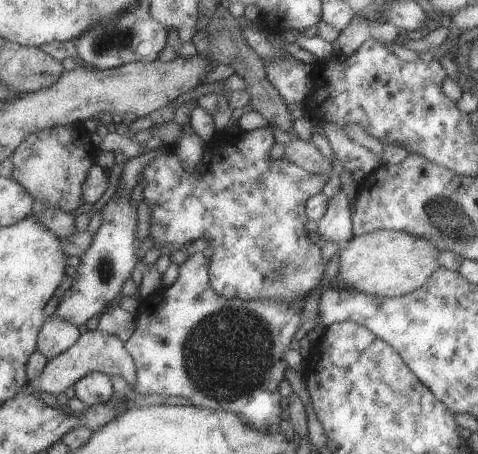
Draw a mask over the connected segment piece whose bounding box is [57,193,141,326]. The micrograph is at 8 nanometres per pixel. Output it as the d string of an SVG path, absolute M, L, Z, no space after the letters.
M116 194L102 209L103 222L93 243L83 252L78 265L78 277L62 298L57 316L73 325L86 324L92 316L102 314L108 302L120 296L120 290L133 270L138 267L136 252L141 243L137 239L137 209L130 205L130 197Z

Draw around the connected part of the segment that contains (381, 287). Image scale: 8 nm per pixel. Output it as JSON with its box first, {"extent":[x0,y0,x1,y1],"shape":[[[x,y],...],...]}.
{"extent":[339,229,441,297],"shape":[[[382,229],[354,235],[341,250],[339,270],[344,287],[379,297],[401,297],[419,289],[441,265],[431,240],[406,231]]]}

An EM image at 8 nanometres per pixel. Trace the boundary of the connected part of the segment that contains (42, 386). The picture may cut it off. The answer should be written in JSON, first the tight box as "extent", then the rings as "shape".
{"extent":[30,328,137,395],"shape":[[[99,328],[88,330],[85,334],[81,334],[78,342],[74,343],[68,352],[49,361],[42,378],[30,384],[36,389],[40,389],[40,391],[57,395],[61,392],[66,392],[70,386],[78,383],[83,376],[98,370],[110,376],[118,375],[125,378],[126,382],[129,382],[133,388],[137,374],[134,357],[126,347],[125,342],[120,340],[120,337],[108,334]]]}

